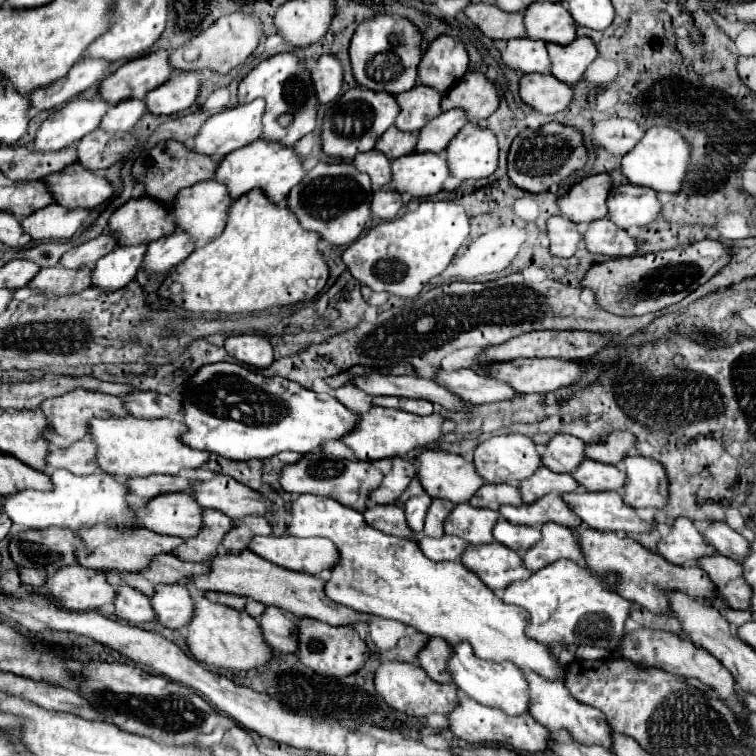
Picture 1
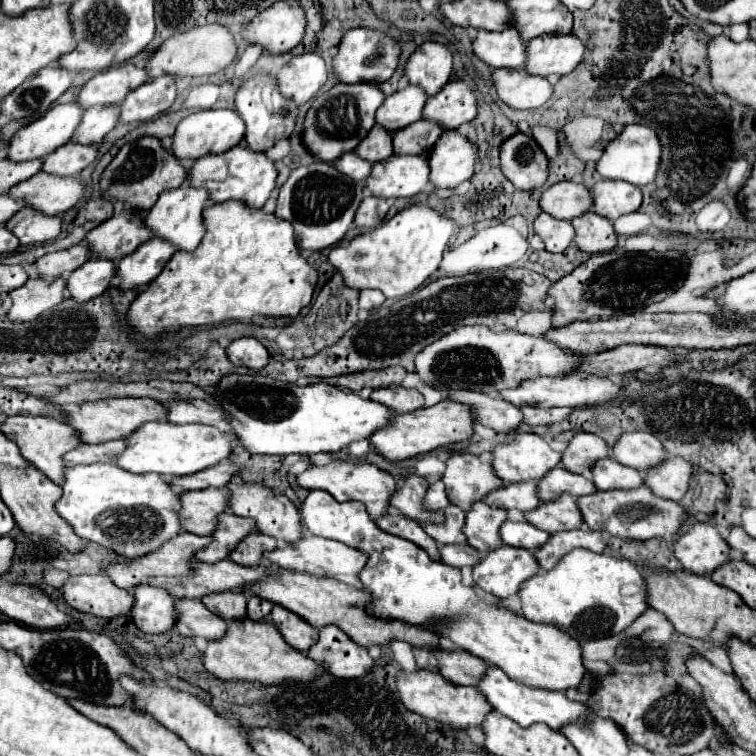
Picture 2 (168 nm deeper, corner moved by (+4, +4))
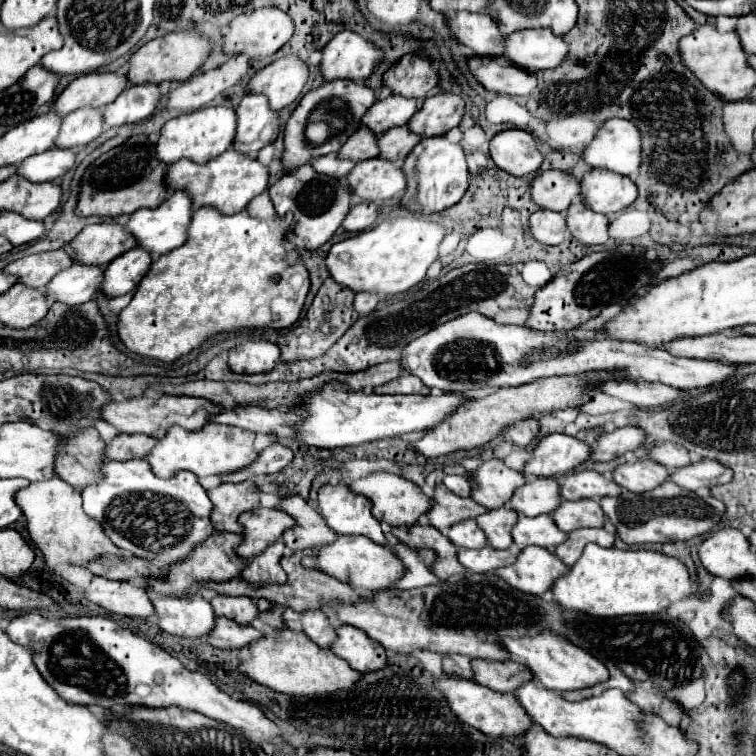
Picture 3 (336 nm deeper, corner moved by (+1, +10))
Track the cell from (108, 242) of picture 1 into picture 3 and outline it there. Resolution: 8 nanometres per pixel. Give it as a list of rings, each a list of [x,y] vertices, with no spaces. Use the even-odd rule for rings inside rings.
[[[57,249],[57,251],[37,253],[37,255],[27,255],[23,259],[17,259],[9,263],[3,269],[3,273],[19,277],[17,283],[21,285],[27,285],[31,289],[43,289],[57,271],[69,267],[71,263],[73,259],[63,249]]]

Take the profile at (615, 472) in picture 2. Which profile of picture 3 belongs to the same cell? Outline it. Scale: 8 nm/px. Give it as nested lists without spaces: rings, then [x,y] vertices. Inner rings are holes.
[[[645,459],[645,461],[635,461],[635,463],[623,463],[615,469],[613,479],[617,485],[621,485],[627,491],[633,493],[645,493],[669,479],[669,469],[659,465],[657,461]]]

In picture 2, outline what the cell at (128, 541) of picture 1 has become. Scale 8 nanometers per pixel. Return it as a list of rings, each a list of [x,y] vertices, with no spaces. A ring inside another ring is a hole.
[[[182,531],[182,533],[178,533],[176,537],[172,537],[172,539],[166,541],[162,547],[158,547],[156,551],[152,551],[152,553],[148,553],[148,555],[142,555],[142,557],[138,557],[138,559],[122,559],[122,561],[106,563],[104,571],[106,571],[106,575],[108,575],[118,587],[130,591],[130,587],[136,587],[138,583],[146,583],[148,577],[156,577],[156,575],[178,577],[178,575],[190,573],[188,563],[194,559],[194,551],[198,551],[198,547],[206,547],[206,543],[210,543],[210,537],[200,537],[200,535]]]

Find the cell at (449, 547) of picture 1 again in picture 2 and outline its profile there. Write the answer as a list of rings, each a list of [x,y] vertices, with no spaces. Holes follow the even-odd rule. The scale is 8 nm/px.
[[[456,543],[456,545],[442,545],[440,547],[440,561],[444,565],[452,567],[464,567],[464,565],[474,565],[480,559],[480,553],[466,545],[466,543]]]

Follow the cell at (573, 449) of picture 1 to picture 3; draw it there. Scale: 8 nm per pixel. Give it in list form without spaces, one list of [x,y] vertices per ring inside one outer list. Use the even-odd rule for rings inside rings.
[[[621,427],[611,433],[605,433],[591,447],[591,459],[593,461],[617,459],[627,451],[635,451],[645,441],[645,437],[647,433],[639,427]]]

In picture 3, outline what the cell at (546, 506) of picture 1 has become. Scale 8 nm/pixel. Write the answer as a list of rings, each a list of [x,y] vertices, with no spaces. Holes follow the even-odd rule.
[[[581,499],[581,501],[563,501],[559,509],[553,513],[557,527],[565,533],[571,533],[581,527],[603,527],[605,513],[595,499]]]

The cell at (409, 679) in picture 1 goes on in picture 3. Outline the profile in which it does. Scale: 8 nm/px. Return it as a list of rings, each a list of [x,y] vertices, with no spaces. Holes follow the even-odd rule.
[[[443,677],[437,681],[437,689],[445,693],[445,699],[449,701],[453,713],[461,717],[467,725],[473,725],[475,729],[483,731],[491,737],[517,737],[521,739],[523,733],[527,733],[533,727],[533,719],[529,719],[527,711],[521,707],[517,697],[513,693],[497,693],[489,691],[489,687],[481,687],[479,683],[465,681],[459,677]]]

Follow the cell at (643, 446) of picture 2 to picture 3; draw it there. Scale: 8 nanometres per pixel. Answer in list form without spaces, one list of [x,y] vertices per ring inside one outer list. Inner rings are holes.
[[[657,443],[651,447],[651,459],[665,465],[669,471],[685,467],[691,463],[689,451],[677,443]]]

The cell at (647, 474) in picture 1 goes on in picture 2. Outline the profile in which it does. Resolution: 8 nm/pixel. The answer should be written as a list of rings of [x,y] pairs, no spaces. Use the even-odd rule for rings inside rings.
[[[670,457],[660,465],[648,469],[644,477],[644,485],[662,499],[678,501],[688,489],[688,479],[692,475],[690,463],[680,457]]]

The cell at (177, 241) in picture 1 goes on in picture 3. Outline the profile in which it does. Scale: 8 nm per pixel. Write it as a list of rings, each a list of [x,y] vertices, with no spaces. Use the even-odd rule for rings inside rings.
[[[135,247],[127,253],[123,253],[121,257],[113,259],[107,265],[107,271],[103,273],[103,281],[101,281],[99,289],[107,297],[125,295],[139,285],[143,275],[149,271],[151,263],[153,263],[151,255],[147,251]]]

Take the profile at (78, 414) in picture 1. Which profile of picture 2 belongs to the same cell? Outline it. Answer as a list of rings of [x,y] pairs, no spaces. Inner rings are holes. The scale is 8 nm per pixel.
[[[110,397],[110,399],[98,399],[78,405],[74,411],[66,413],[70,417],[70,425],[78,431],[82,443],[102,443],[110,439],[124,439],[134,431],[134,427],[140,427],[148,421],[166,421],[162,419],[162,403],[148,399],[148,397]]]

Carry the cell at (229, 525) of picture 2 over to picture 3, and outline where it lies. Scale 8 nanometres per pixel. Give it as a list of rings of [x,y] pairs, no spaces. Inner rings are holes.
[[[259,507],[259,513],[243,513],[241,525],[245,525],[245,541],[237,547],[237,553],[243,559],[251,559],[267,549],[271,543],[281,539],[281,535],[295,525],[295,519],[281,509]]]

